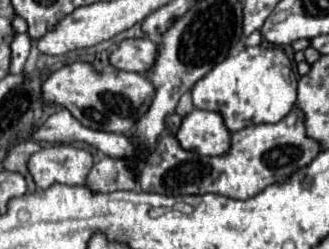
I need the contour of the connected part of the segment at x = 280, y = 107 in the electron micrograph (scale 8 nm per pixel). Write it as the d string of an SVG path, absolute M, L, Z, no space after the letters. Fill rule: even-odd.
M245 47L241 53L215 65L193 87L193 105L205 111L221 113L231 133L257 123L281 121L297 99L297 73L281 47Z

